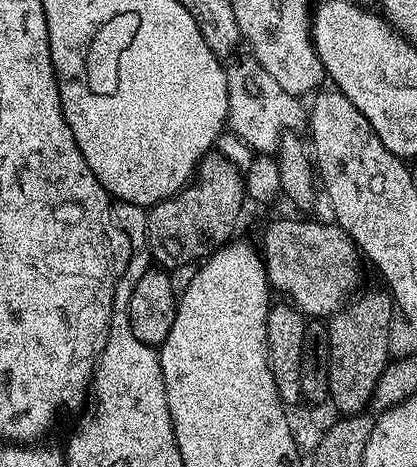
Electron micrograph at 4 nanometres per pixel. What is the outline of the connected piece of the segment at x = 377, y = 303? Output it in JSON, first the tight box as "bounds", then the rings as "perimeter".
{"bounds":[328,288,395,415],"perimeter":[[[384,288],[370,293],[358,292],[348,303],[328,318],[329,395],[341,415],[356,415],[373,400],[375,383],[391,360],[389,324],[395,318],[395,304]]]}

